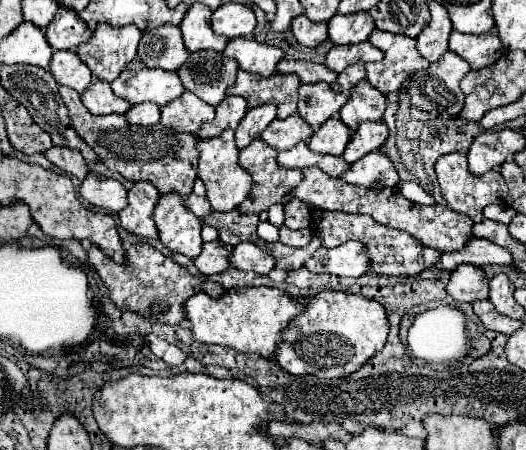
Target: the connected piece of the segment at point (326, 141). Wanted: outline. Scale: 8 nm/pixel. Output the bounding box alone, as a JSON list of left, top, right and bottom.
[308,118,350,156]

